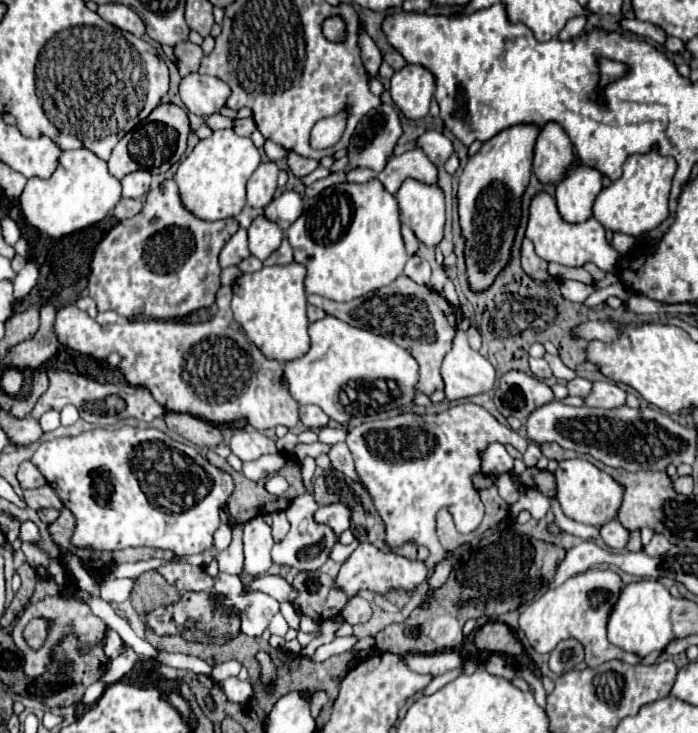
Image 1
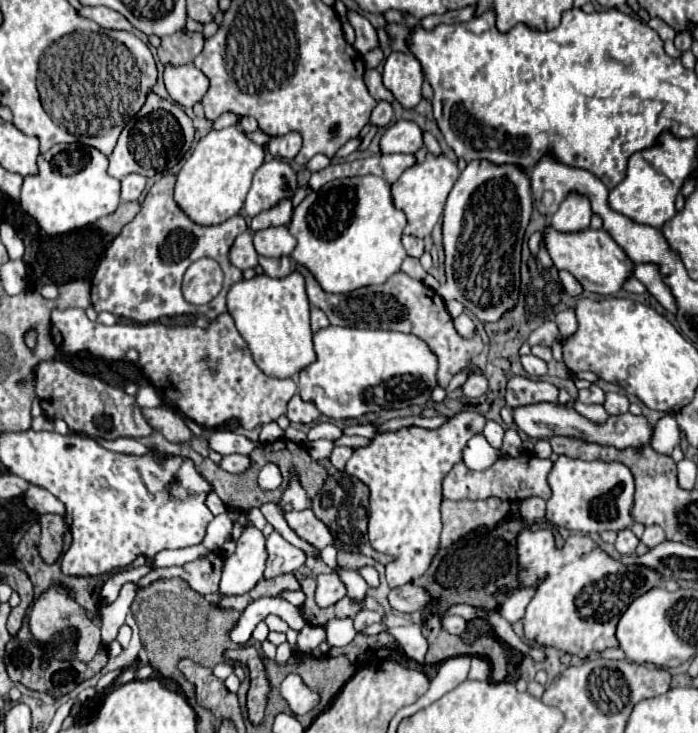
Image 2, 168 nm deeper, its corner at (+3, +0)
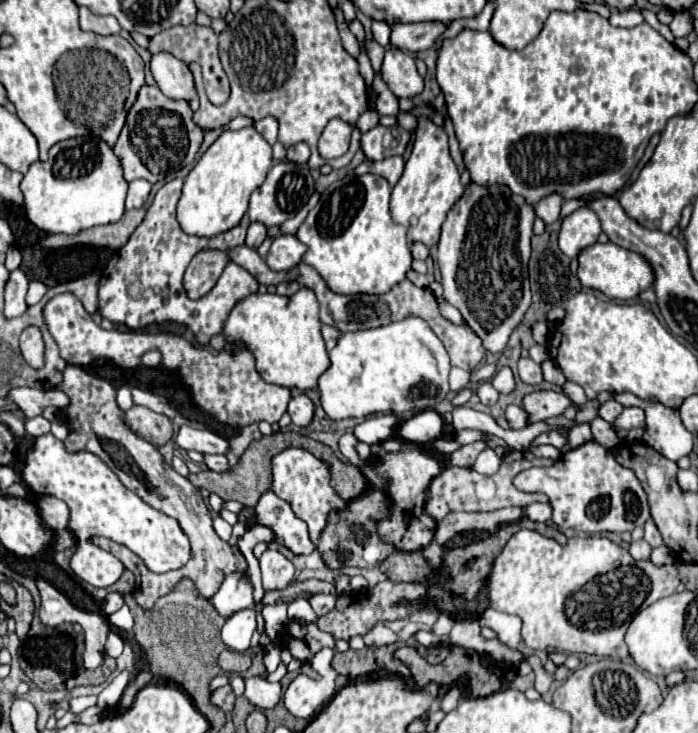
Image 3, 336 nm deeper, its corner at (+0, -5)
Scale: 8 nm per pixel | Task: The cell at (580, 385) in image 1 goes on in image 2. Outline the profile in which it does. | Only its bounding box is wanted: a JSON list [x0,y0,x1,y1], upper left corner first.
[578,384,606,404]

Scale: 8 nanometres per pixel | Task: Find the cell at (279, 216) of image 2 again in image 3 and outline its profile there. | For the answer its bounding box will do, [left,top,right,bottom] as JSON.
[245,223,267,249]

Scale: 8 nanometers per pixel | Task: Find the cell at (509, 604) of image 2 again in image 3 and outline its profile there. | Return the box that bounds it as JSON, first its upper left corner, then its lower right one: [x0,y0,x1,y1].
[477,609,521,647]

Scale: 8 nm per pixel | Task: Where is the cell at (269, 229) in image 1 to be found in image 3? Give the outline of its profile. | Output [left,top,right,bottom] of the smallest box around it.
[265,235,307,271]

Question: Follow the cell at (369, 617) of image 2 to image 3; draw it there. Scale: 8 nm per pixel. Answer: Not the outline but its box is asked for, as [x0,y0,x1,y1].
[363,623,399,647]

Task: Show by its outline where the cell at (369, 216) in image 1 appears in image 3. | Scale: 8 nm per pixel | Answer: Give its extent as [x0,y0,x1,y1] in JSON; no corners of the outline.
[297,177,411,295]

